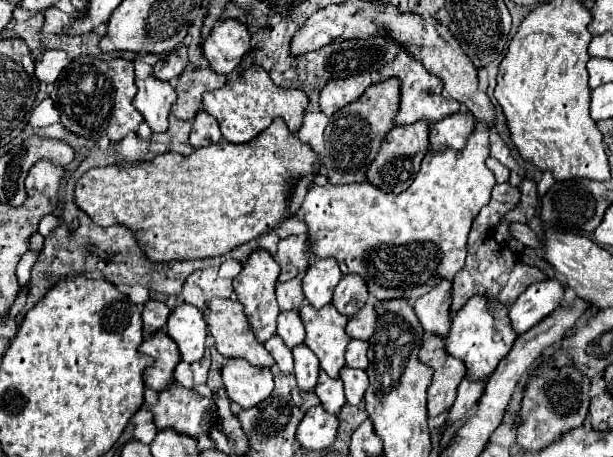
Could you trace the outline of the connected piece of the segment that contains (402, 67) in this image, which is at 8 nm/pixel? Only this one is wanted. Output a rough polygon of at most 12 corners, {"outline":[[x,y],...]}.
{"outline":[[405,51],[379,69],[401,81],[395,125],[435,123],[459,111],[443,81]]}

